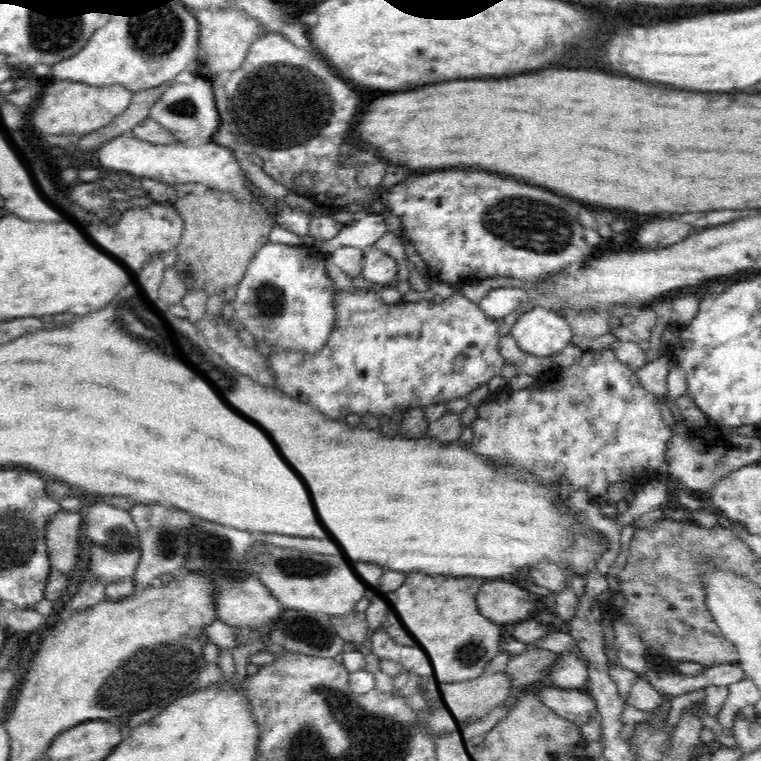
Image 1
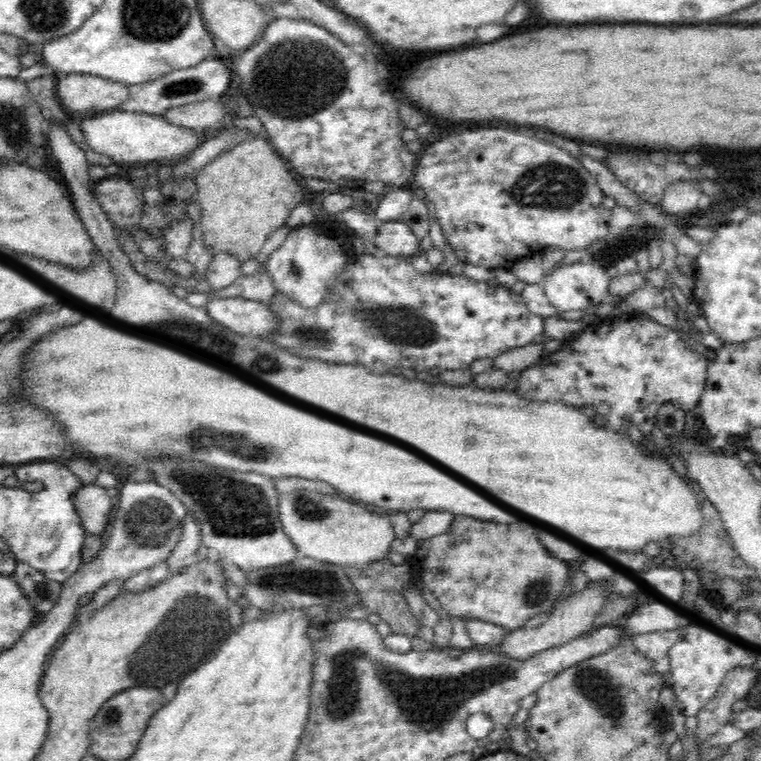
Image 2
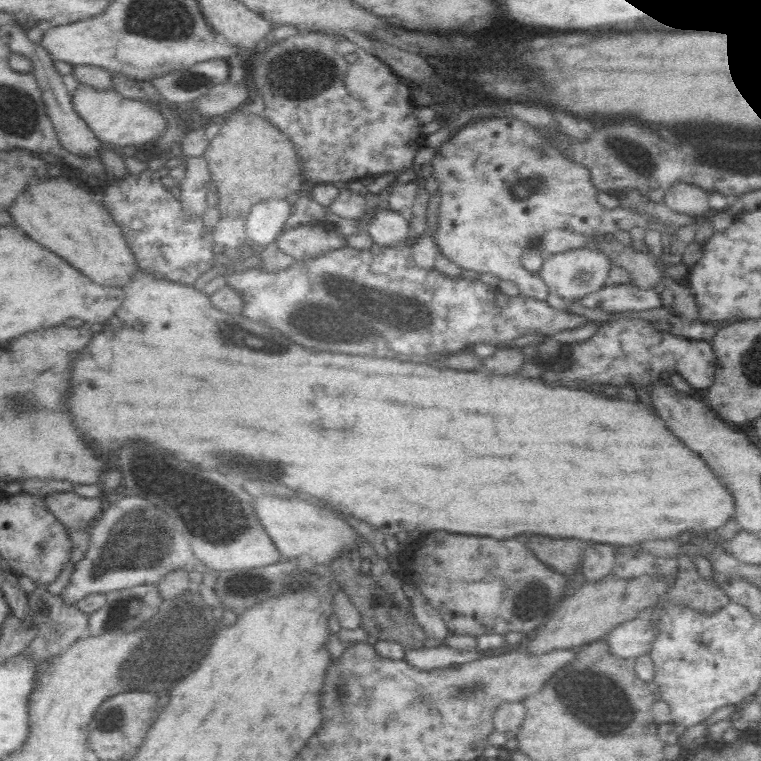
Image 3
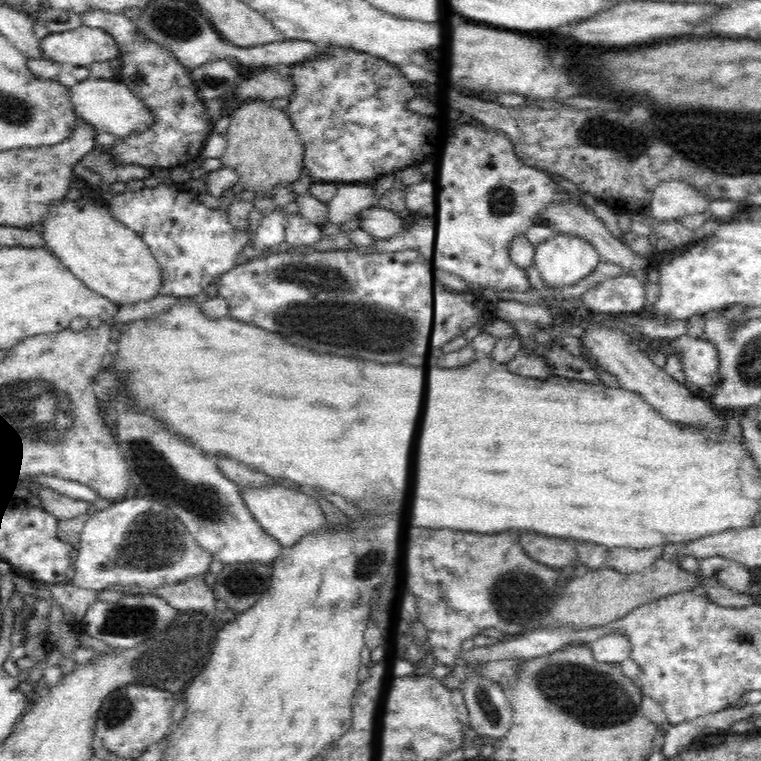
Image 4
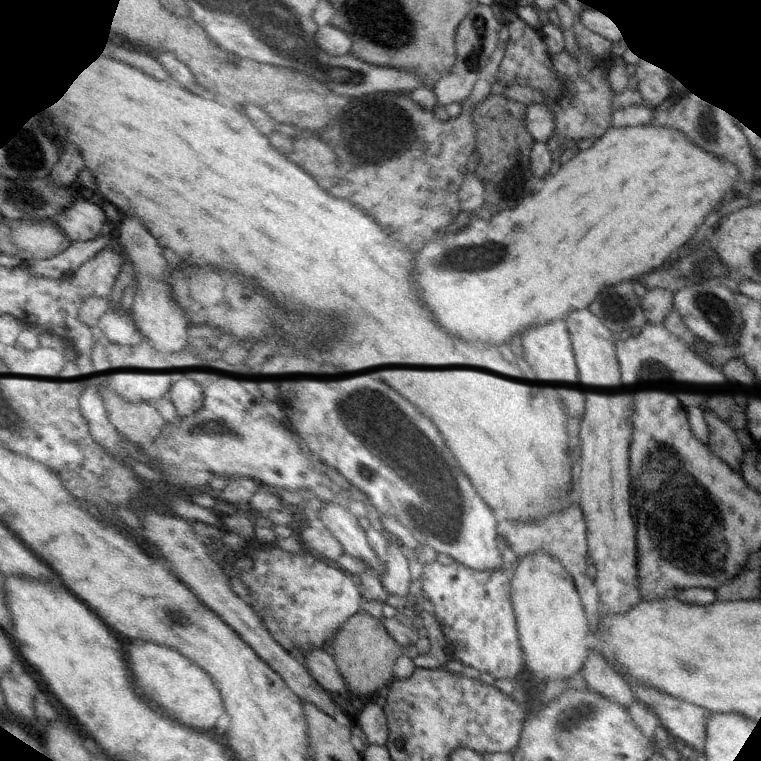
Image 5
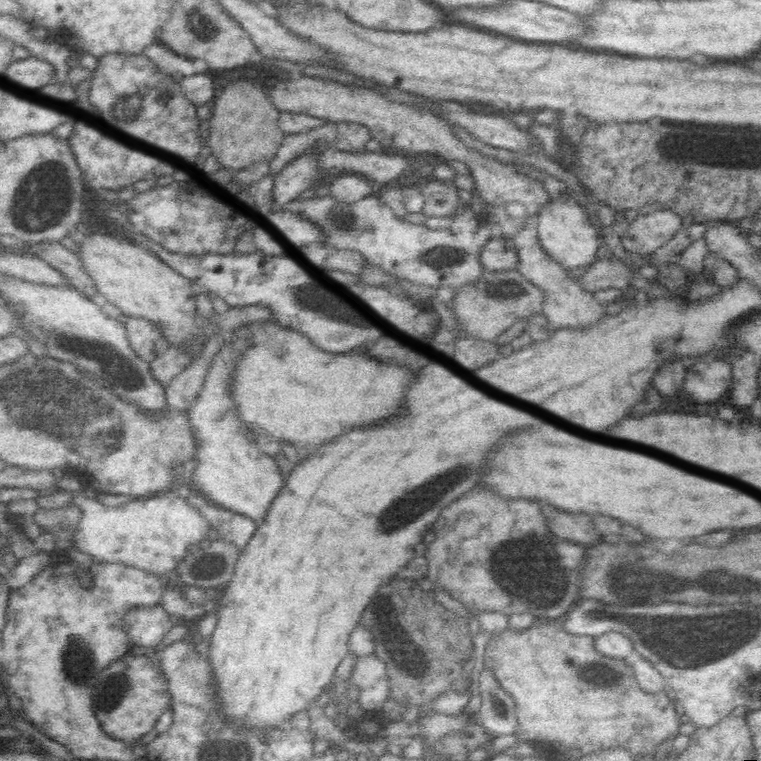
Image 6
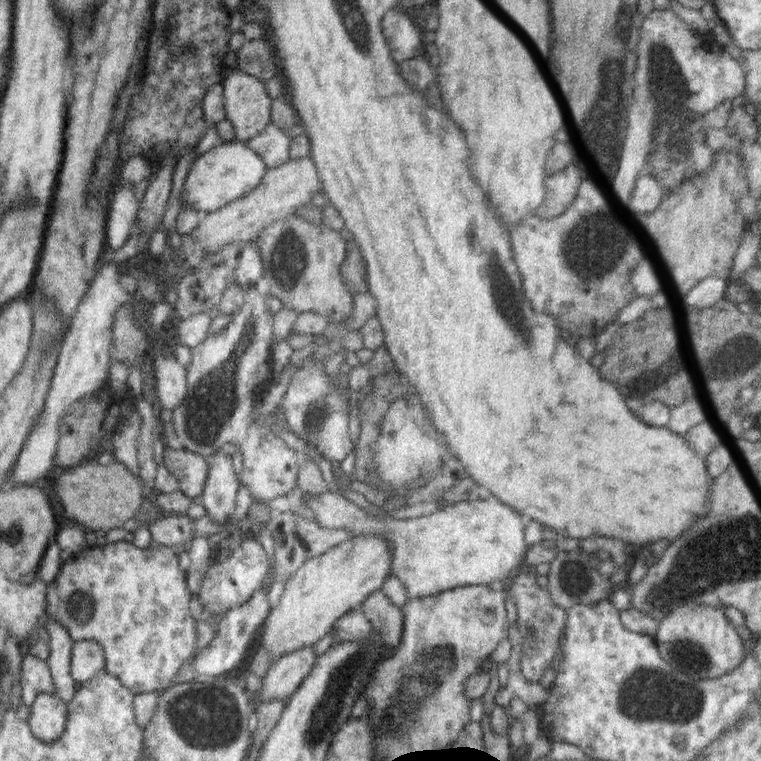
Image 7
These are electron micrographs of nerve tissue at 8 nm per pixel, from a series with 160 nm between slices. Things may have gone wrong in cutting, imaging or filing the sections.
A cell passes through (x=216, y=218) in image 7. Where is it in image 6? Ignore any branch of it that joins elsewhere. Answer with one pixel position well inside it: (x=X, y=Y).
(x=567, y=306)

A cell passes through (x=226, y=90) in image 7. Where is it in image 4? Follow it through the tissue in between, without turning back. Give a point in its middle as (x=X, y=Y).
(x=671, y=202)

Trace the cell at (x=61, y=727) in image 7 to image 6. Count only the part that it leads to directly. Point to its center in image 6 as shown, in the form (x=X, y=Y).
(x=23, y=76)

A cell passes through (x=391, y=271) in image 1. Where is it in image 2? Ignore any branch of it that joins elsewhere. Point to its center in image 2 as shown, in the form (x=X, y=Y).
(x=394, y=239)

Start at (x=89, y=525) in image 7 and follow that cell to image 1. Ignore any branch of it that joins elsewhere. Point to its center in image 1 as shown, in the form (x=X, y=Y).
(x=220, y=237)

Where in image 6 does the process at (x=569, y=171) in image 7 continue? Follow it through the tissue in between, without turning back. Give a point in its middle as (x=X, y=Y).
(x=578, y=530)

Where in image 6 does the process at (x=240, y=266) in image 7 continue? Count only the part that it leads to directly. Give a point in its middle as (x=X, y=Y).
(x=500, y=255)

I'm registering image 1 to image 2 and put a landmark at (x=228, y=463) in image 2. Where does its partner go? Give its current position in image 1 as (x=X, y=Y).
(x=192, y=503)

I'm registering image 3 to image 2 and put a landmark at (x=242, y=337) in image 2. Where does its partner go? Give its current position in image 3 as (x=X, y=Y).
(x=251, y=319)

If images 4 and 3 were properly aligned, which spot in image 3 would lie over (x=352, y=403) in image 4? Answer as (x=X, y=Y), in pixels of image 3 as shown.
(x=342, y=402)

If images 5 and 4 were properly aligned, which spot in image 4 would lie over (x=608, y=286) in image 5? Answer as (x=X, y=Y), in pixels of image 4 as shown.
(x=250, y=590)

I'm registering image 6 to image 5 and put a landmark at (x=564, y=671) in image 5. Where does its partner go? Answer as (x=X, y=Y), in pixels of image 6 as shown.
(x=76, y=227)

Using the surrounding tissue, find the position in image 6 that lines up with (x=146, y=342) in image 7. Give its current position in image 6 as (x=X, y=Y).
(x=398, y=151)

